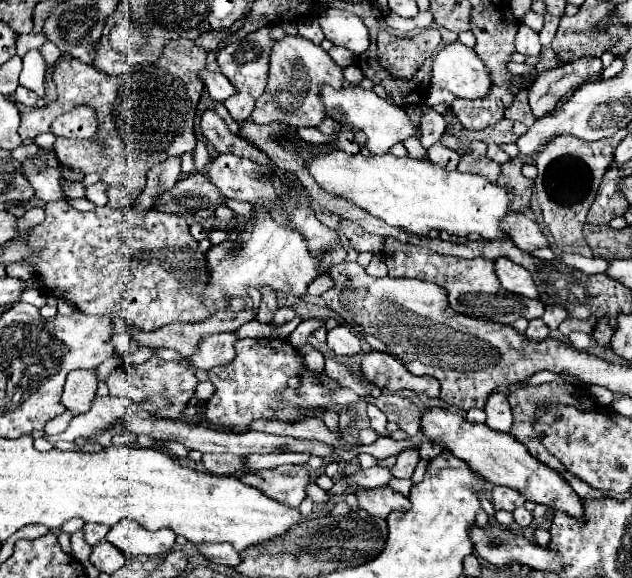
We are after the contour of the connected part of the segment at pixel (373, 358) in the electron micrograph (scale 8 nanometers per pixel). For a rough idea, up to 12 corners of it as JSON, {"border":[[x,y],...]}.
{"border":[[382,351],[362,357],[368,381],[392,391],[414,389],[436,397],[434,377],[416,377]]}

